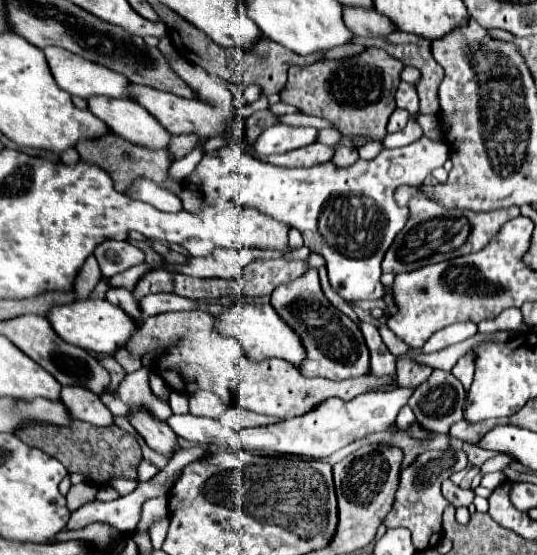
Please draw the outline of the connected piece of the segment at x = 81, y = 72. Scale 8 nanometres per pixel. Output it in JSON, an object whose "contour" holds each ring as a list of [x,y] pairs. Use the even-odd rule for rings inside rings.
{"contour":[[[44,47],[44,55],[48,59],[50,71],[58,83],[60,89],[68,91],[70,95],[78,95],[82,99],[88,99],[92,95],[106,95],[106,97],[124,97],[130,99],[130,81],[124,75],[118,75],[116,71],[110,71],[108,67],[102,67],[98,63],[92,63],[80,55],[74,55],[70,51],[64,51],[60,47]]]}

